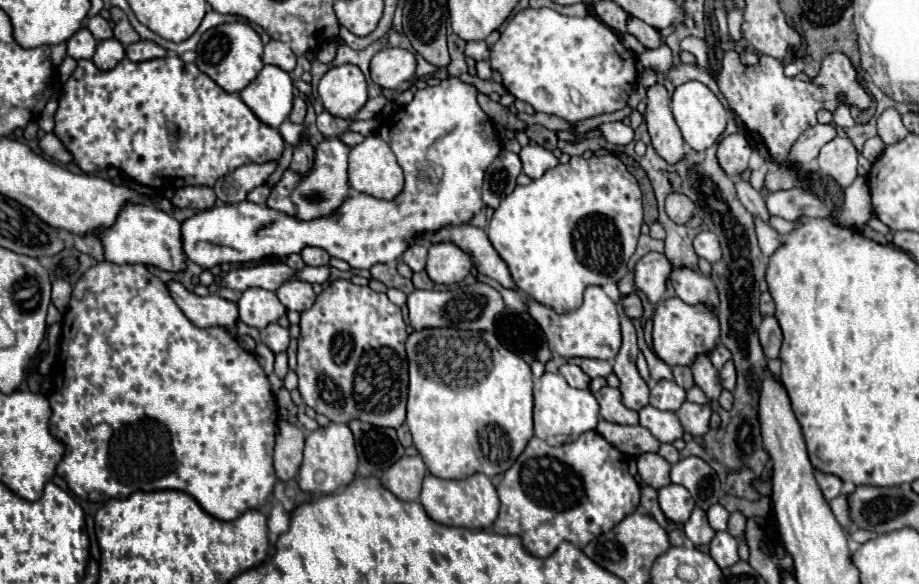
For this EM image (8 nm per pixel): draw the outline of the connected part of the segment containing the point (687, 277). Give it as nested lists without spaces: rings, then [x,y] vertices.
[[[674,268],[670,274],[672,286],[678,294],[678,298],[690,306],[694,304],[708,304],[712,310],[718,310],[718,294],[716,294],[716,284],[712,278],[694,272],[690,268]]]

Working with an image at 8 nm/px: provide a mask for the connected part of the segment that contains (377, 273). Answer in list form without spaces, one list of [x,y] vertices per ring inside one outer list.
[[[376,264],[370,268],[372,272],[372,278],[384,282],[388,288],[398,288],[406,294],[414,292],[414,284],[408,280],[408,278],[402,278],[398,272],[396,272],[396,264]]]

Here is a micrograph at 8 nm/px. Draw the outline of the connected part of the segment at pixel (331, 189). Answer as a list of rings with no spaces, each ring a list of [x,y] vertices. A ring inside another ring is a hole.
[[[340,136],[324,138],[320,144],[316,144],[312,170],[306,176],[302,176],[288,168],[284,172],[284,176],[280,178],[280,182],[272,188],[272,194],[268,196],[266,206],[286,212],[286,214],[292,214],[300,220],[316,220],[316,218],[332,216],[348,198],[348,190],[350,190],[348,174],[346,174],[348,154],[350,154],[350,148],[340,140]],[[284,194],[288,194],[288,200],[284,198]],[[290,204],[292,204],[292,212],[288,208]]]

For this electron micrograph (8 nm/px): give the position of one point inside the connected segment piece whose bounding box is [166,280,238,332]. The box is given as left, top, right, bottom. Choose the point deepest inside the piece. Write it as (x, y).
(211, 310)

